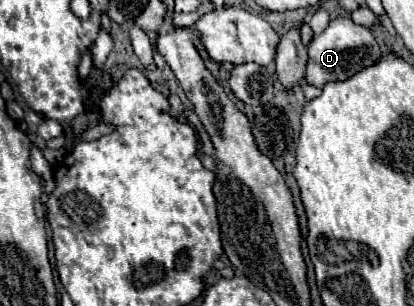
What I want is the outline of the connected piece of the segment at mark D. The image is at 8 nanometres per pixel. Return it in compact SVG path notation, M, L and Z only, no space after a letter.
M350 16L334 18L328 28L314 36L308 46L308 66L306 66L306 82L324 88L328 82L344 82L352 78L356 72L376 64L382 58L382 50L372 34L372 28L354 24Z

